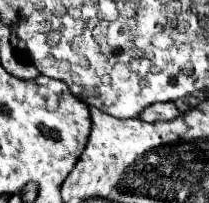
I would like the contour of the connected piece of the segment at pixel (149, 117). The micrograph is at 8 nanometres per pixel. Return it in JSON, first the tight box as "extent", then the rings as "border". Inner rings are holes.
{"extent":[140,101,180,123],"border":[[[168,101],[168,103],[154,103],[154,105],[146,107],[140,113],[140,119],[146,123],[154,123],[154,121],[168,121],[168,119],[174,119],[178,115],[180,115],[180,111],[176,109],[176,105]]]}

